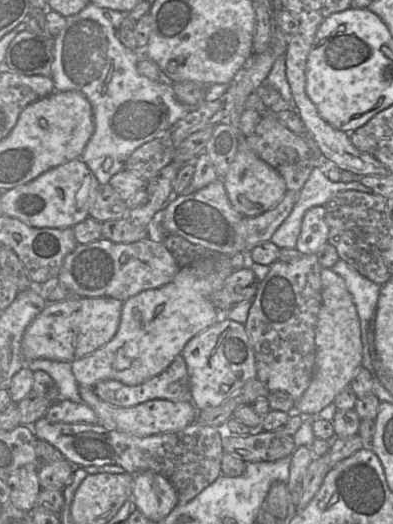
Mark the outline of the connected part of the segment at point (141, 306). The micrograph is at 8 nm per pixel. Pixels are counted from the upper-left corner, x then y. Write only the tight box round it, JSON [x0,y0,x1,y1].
[71,252,252,389]

